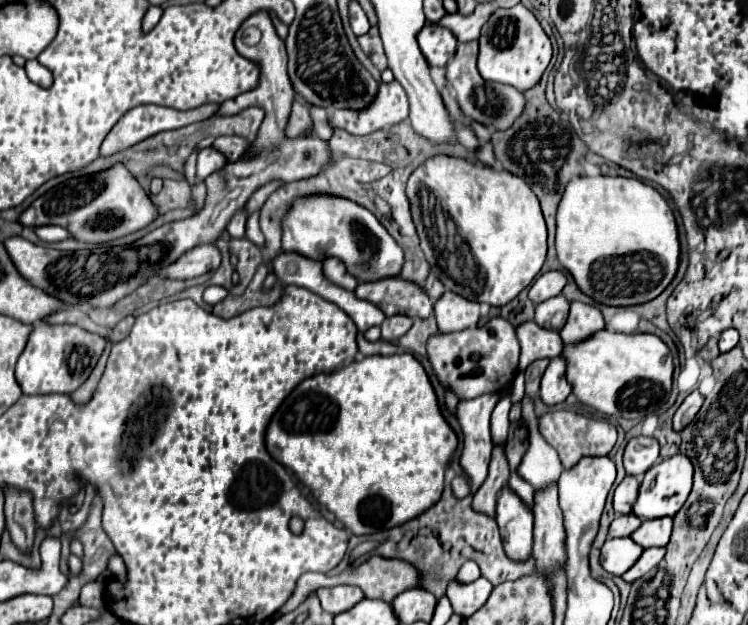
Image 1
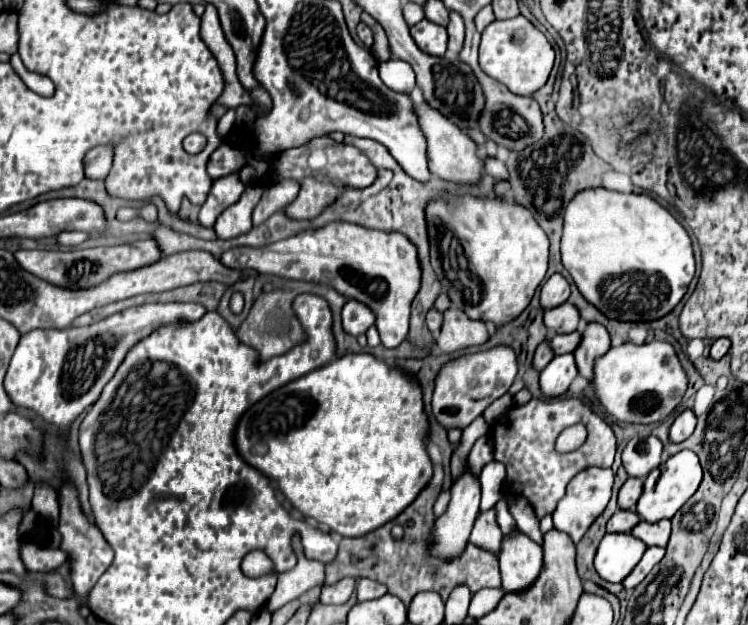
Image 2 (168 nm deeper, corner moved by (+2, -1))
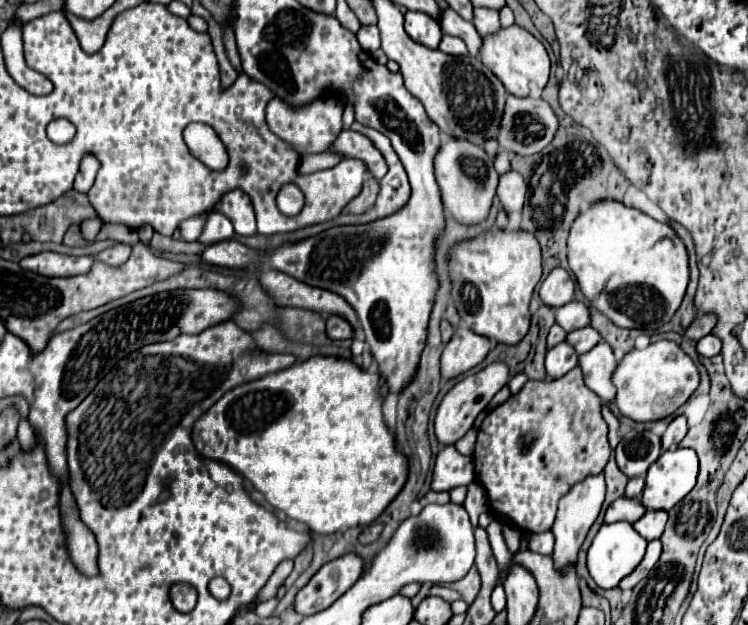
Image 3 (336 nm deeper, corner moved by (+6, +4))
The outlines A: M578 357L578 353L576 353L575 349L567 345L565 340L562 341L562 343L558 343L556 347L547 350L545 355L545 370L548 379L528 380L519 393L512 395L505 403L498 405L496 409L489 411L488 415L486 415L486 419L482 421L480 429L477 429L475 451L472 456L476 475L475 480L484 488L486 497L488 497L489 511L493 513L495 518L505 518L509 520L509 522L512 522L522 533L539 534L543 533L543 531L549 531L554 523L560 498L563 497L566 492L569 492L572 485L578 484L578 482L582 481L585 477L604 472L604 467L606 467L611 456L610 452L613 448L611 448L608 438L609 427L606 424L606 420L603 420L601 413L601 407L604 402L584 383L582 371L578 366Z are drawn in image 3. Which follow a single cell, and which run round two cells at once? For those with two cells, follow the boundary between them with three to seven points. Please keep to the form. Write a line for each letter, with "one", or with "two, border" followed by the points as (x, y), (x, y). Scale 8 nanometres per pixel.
A: two, border (577, 366), (574, 366), (562, 376), (548, 379)

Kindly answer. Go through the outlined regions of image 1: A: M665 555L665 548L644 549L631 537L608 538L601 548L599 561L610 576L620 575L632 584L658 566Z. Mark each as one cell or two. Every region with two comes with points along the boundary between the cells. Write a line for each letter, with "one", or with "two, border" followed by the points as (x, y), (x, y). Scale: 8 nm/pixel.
A: two, border (644, 549), (633, 563), (621, 576)

